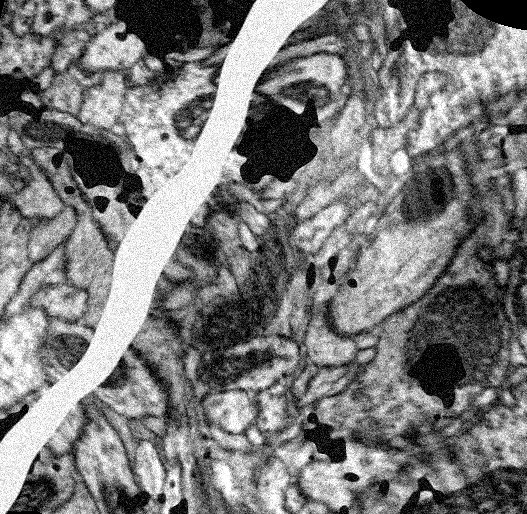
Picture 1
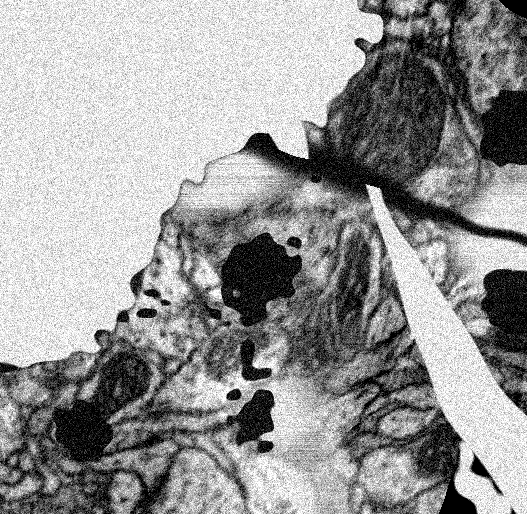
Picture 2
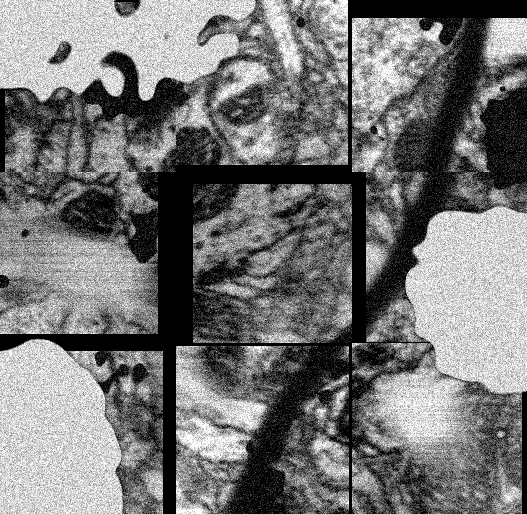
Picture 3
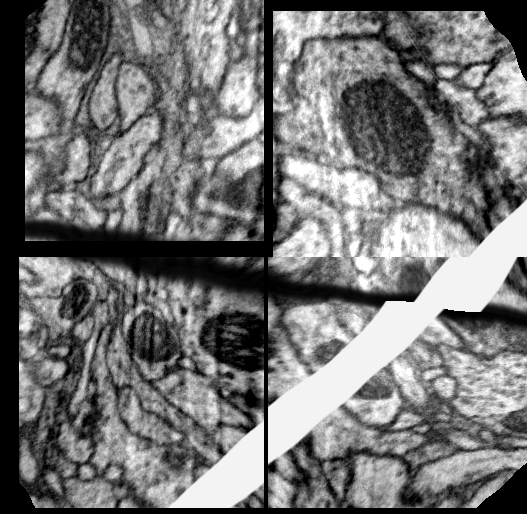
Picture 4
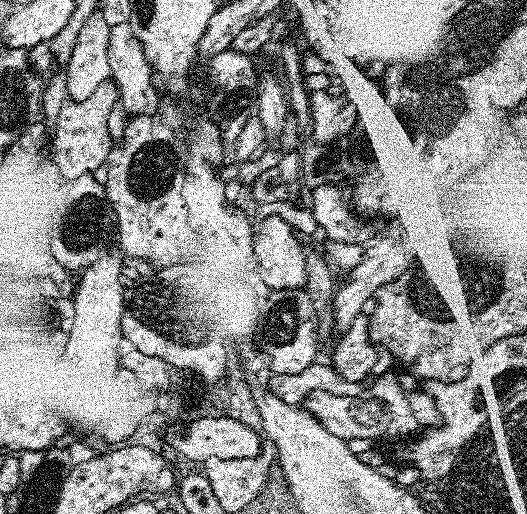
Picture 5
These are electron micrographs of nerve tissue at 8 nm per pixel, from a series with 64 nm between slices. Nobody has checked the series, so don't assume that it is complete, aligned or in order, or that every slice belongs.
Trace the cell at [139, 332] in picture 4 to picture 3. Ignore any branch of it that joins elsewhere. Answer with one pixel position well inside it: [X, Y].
[89, 214]

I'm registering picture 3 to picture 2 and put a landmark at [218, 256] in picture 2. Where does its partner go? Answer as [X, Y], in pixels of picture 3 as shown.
[295, 259]

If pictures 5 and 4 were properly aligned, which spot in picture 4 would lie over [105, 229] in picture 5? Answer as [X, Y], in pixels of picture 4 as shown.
[166, 323]

